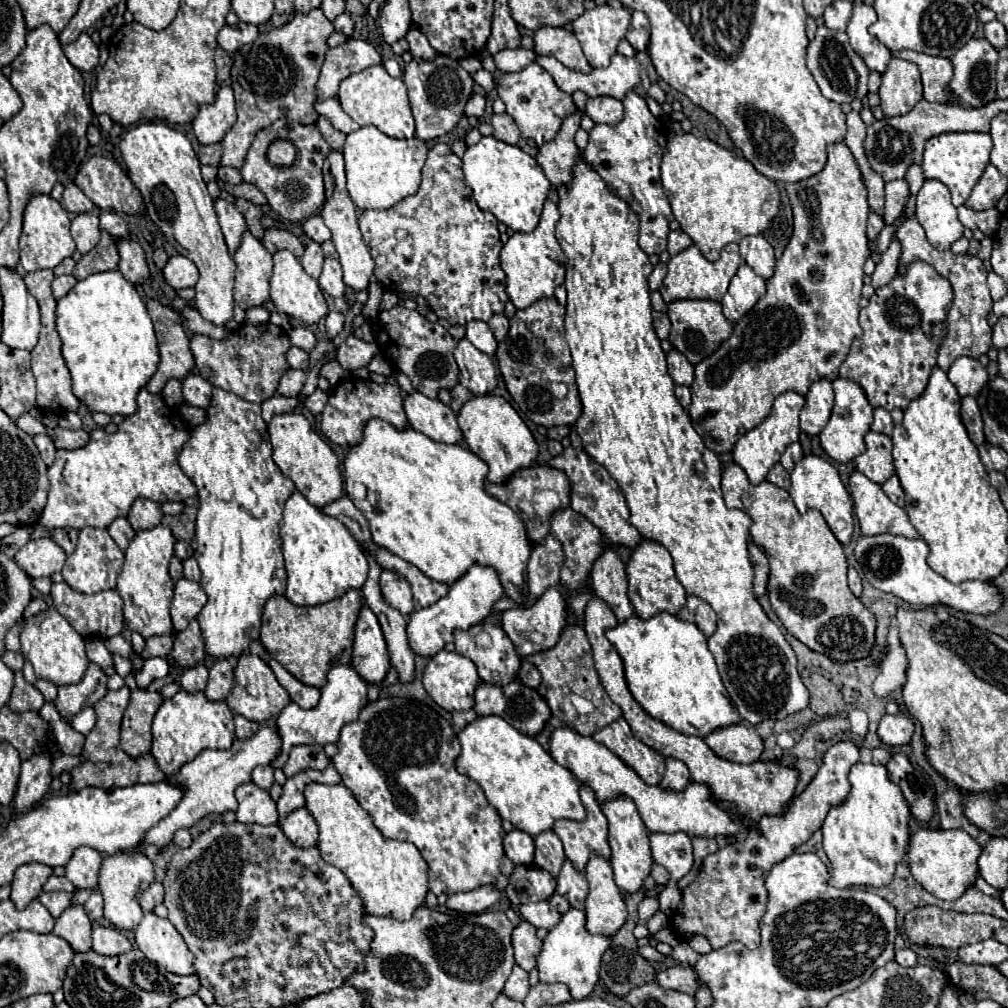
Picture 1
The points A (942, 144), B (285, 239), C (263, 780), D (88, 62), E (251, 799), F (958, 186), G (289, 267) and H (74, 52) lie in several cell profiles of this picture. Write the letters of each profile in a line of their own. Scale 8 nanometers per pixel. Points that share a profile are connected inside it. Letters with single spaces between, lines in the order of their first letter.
A F
B
C
D H
E
G

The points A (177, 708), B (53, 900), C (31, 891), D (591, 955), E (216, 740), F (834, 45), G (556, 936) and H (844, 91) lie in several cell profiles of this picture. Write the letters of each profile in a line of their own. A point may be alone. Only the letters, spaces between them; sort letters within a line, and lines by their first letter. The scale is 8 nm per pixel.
A E
B
C
D G
F H

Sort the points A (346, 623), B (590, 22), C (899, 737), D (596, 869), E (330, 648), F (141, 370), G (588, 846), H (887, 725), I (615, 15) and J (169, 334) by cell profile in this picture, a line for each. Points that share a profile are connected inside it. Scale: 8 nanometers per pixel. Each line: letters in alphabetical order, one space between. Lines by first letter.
A E
B I
C H
D
F
G
J

